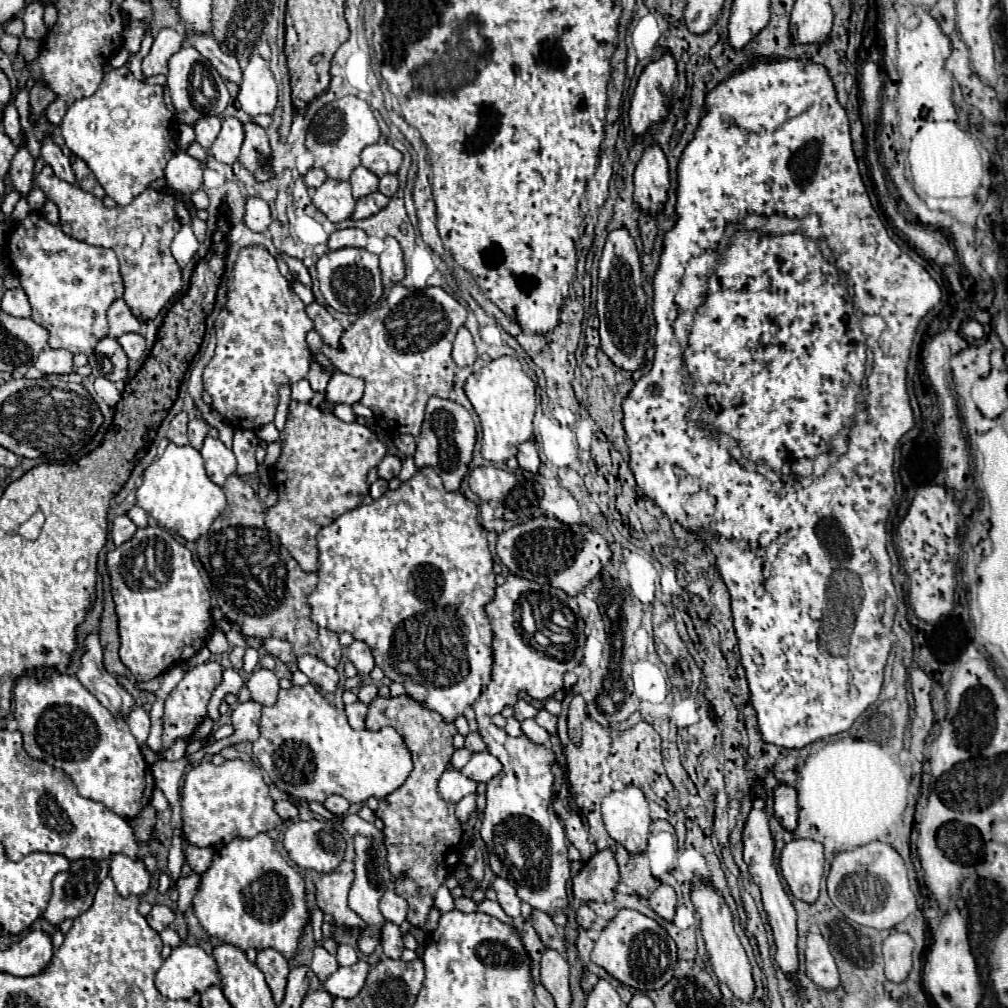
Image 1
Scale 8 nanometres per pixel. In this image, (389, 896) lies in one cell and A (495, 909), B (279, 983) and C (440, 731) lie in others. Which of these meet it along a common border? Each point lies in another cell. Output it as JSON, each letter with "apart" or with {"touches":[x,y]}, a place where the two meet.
{"A":"apart","B":"apart","C":{"touches":[402,898]}}

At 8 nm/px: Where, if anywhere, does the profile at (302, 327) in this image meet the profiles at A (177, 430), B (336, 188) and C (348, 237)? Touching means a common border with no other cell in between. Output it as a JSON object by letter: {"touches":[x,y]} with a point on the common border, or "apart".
{"A":"apart","B":"apart","C":"apart"}

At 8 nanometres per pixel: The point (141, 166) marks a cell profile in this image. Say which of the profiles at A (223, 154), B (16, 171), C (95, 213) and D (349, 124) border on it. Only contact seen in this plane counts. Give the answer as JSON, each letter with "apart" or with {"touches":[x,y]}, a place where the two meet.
{"A":"apart","B":"apart","C":{"touches":[134,197]},"D":"apart"}

